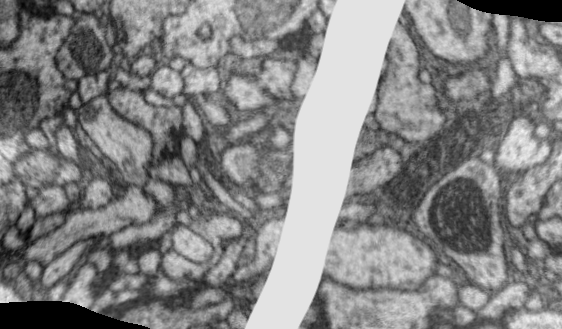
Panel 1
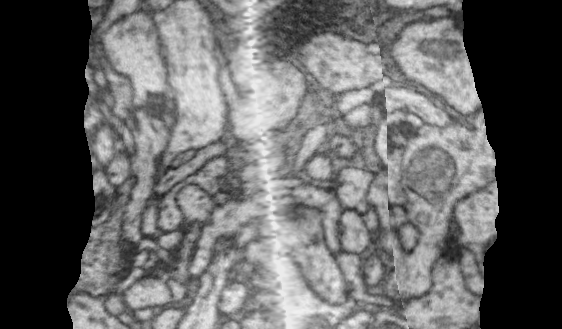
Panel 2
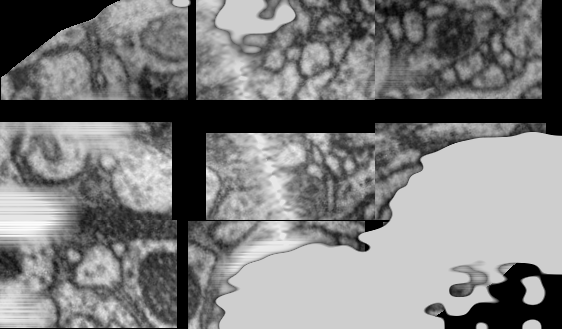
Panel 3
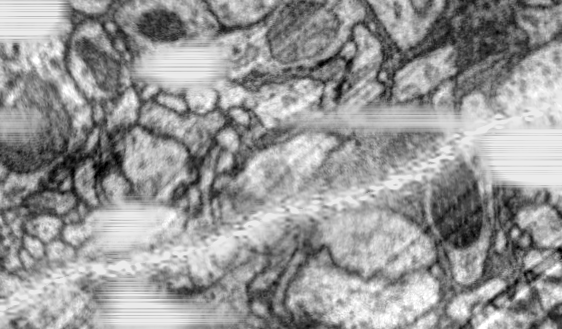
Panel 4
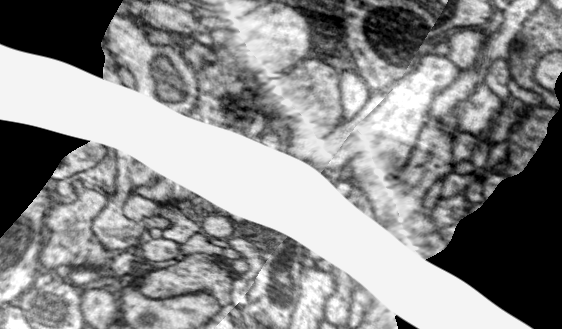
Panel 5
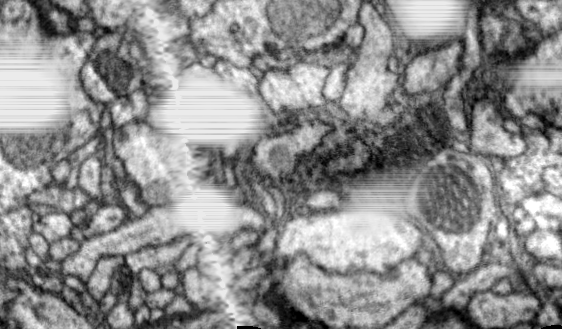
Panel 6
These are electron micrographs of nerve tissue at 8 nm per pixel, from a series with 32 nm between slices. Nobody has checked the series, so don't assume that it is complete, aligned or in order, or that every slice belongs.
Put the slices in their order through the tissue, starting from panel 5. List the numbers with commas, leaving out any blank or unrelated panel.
5, 3, 2, 1, 6, 4

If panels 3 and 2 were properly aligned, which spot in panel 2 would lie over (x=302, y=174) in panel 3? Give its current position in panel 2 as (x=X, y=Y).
(x=297, y=162)

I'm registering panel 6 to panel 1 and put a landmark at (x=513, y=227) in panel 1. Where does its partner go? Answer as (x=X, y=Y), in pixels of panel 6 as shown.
(x=506, y=206)

